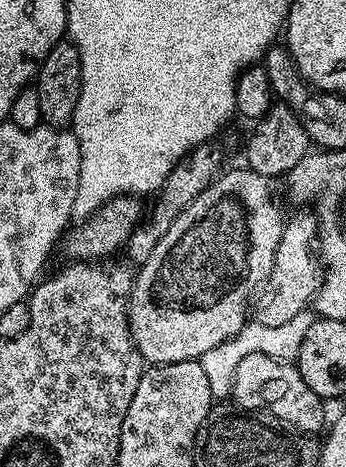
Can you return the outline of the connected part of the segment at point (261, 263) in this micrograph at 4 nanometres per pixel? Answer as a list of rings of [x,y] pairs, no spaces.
[[[226,169],[220,176],[214,178],[212,184],[202,194],[195,196],[195,200],[191,200],[191,204],[182,208],[181,215],[171,224],[171,228],[167,228],[167,232],[161,237],[159,244],[155,244],[151,256],[147,256],[136,271],[133,279],[133,291],[129,293],[129,331],[133,337],[134,346],[146,363],[166,366],[169,362],[199,360],[207,352],[211,352],[211,348],[231,341],[247,325],[245,309],[247,311],[250,309],[253,295],[257,293],[259,287],[273,270],[275,252],[279,248],[282,236],[285,235],[287,214],[281,211],[281,206],[277,203],[276,196],[273,195],[274,183],[270,179],[264,178],[262,174],[255,173],[254,170],[240,169],[229,171]]]

